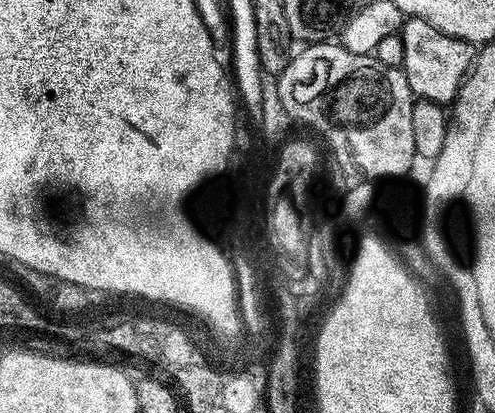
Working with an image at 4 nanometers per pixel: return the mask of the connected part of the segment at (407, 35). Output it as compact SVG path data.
M412 17L403 21L400 33L404 40L404 60L400 68L406 73L415 99L435 102L441 107L453 103L476 61L475 43L448 36L428 24L428 20Z

